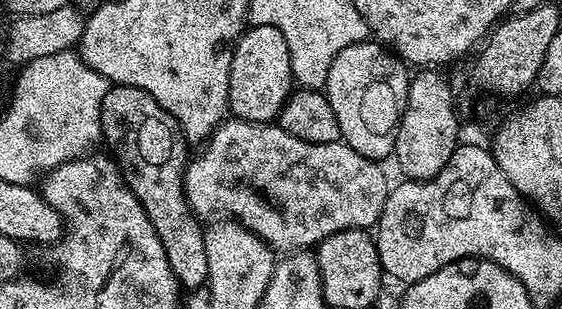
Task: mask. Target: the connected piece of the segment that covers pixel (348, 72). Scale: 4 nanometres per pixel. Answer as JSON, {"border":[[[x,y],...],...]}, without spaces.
{"border":[[[377,41],[348,45],[348,49],[336,53],[324,93],[336,113],[336,121],[340,121],[341,142],[375,161],[393,156],[394,135],[406,108],[412,78],[411,72],[406,71],[407,64]]]}

